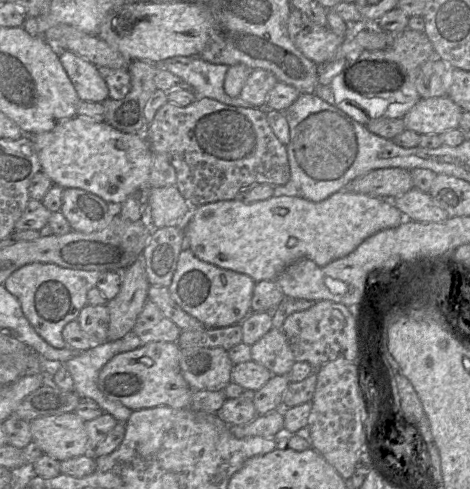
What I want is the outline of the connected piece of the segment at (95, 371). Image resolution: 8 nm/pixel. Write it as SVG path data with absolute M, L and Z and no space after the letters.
M132 331L115 341L77 352L64 365L72 376L74 391L80 397L93 399L104 412L111 414L118 422L126 422L133 412L120 402L106 398L98 388L98 376L103 366L117 354L142 346L139 337Z

